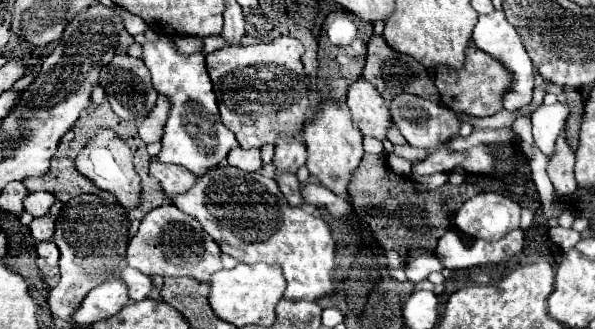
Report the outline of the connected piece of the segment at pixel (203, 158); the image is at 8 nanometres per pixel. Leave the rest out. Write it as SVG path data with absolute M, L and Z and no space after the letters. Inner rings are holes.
M160 35L156 41L146 41L142 45L142 61L152 73L154 91L166 97L170 103L170 117L164 127L162 151L158 153L158 159L162 163L182 165L198 177L208 169L224 165L228 151L234 145L238 145L234 133L228 127L224 127L224 123L220 121L216 95L212 91L212 83L204 65L206 53L220 49L224 45L226 41L222 35L202 37L202 49L192 55L180 53L174 37L168 35Z

